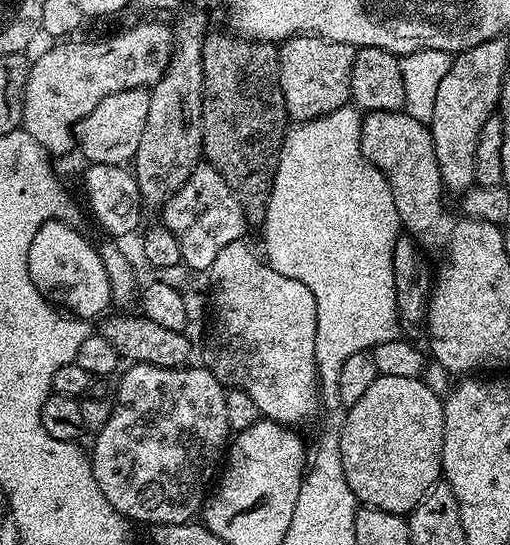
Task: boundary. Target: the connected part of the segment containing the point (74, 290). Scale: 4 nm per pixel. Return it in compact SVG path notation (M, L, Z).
M57 219L41 225L37 237L33 237L33 245L29 245L27 264L31 280L48 301L72 316L91 321L94 315L102 316L112 306L109 277L98 246L75 229L72 224Z

